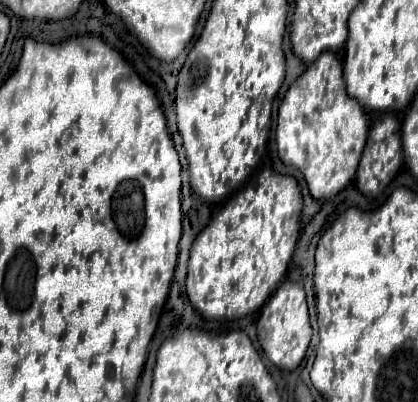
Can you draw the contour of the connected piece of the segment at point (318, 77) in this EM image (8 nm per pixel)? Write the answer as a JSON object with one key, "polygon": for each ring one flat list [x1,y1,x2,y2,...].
{"polygon":[[333,53,321,55,287,89,277,119,277,149,283,165,299,169,313,199,331,199,355,177,367,139,367,115,345,91,341,63]]}

